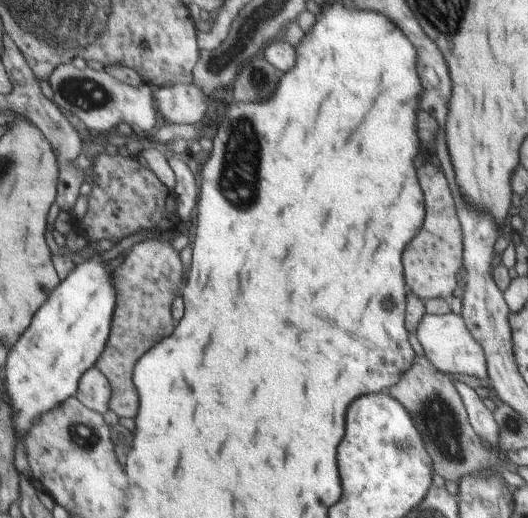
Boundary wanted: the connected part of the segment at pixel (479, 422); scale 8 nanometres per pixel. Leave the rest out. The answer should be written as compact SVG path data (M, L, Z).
M458 379L452 383L463 404L472 430L478 438L487 442L492 450L496 450L499 443L499 426L496 424L494 414L484 407L484 403L466 383L460 382Z

